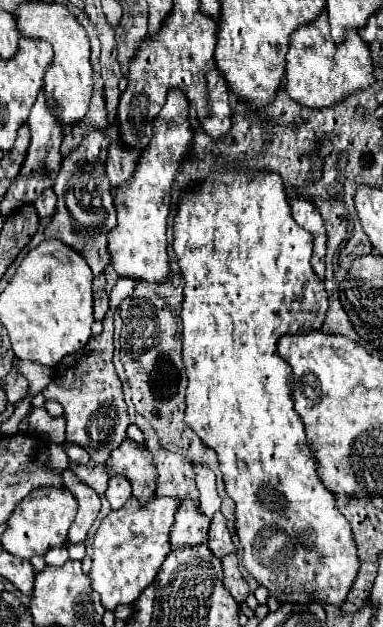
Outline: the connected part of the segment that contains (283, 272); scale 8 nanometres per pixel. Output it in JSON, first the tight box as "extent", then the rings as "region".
{"extent":[175,166,359,606],"region":[[[227,166],[227,170],[215,174],[209,174],[209,182],[203,186],[197,186],[191,192],[185,192],[179,202],[179,212],[175,218],[175,254],[179,258],[179,266],[185,278],[185,302],[183,302],[183,362],[187,368],[187,426],[201,438],[207,448],[217,452],[219,468],[223,474],[225,490],[235,502],[235,532],[243,546],[243,566],[245,570],[269,590],[269,596],[277,598],[281,604],[333,604],[341,606],[359,574],[359,558],[357,558],[357,546],[351,532],[351,526],[347,518],[335,508],[335,496],[323,486],[319,474],[317,474],[317,462],[313,458],[313,452],[307,452],[307,440],[305,440],[305,428],[299,418],[299,414],[293,408],[291,398],[291,366],[277,356],[277,340],[285,334],[305,334],[319,330],[325,320],[327,312],[327,292],[323,282],[315,276],[311,268],[311,234],[307,234],[297,222],[291,218],[291,208],[285,198],[283,180],[279,174],[247,174],[247,170],[235,170],[235,166]]]}

